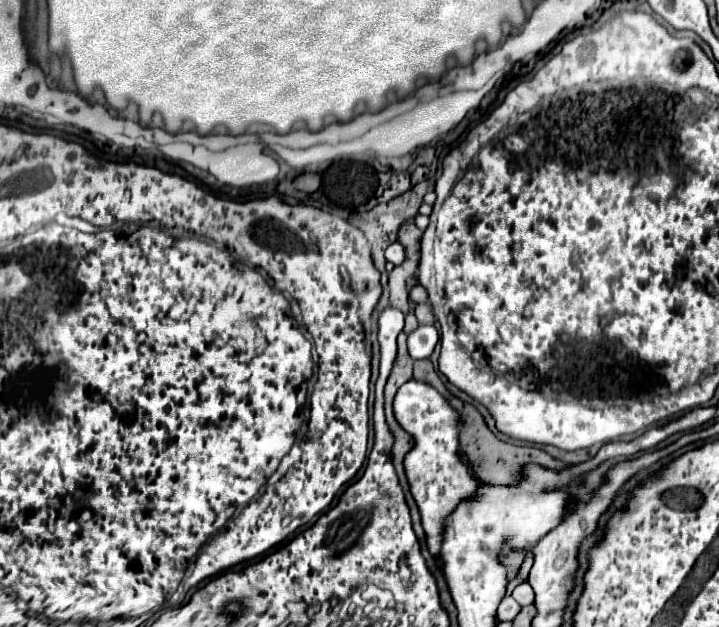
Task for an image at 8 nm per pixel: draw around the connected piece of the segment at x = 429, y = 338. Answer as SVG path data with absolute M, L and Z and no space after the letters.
M419 325L407 337L407 347L411 359L427 359L439 341L439 333L433 325Z

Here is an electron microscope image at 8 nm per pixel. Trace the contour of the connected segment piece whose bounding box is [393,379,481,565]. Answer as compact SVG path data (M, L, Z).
M415 379L399 387L393 401L393 411L401 427L405 427L405 431L415 437L415 447L405 457L405 471L411 485L411 493L421 511L429 553L441 565L443 563L441 543L443 543L445 521L461 501L475 497L481 485L481 483L471 483L471 477L473 477L471 469L459 455L459 431L463 425L461 425L459 413L435 387Z

